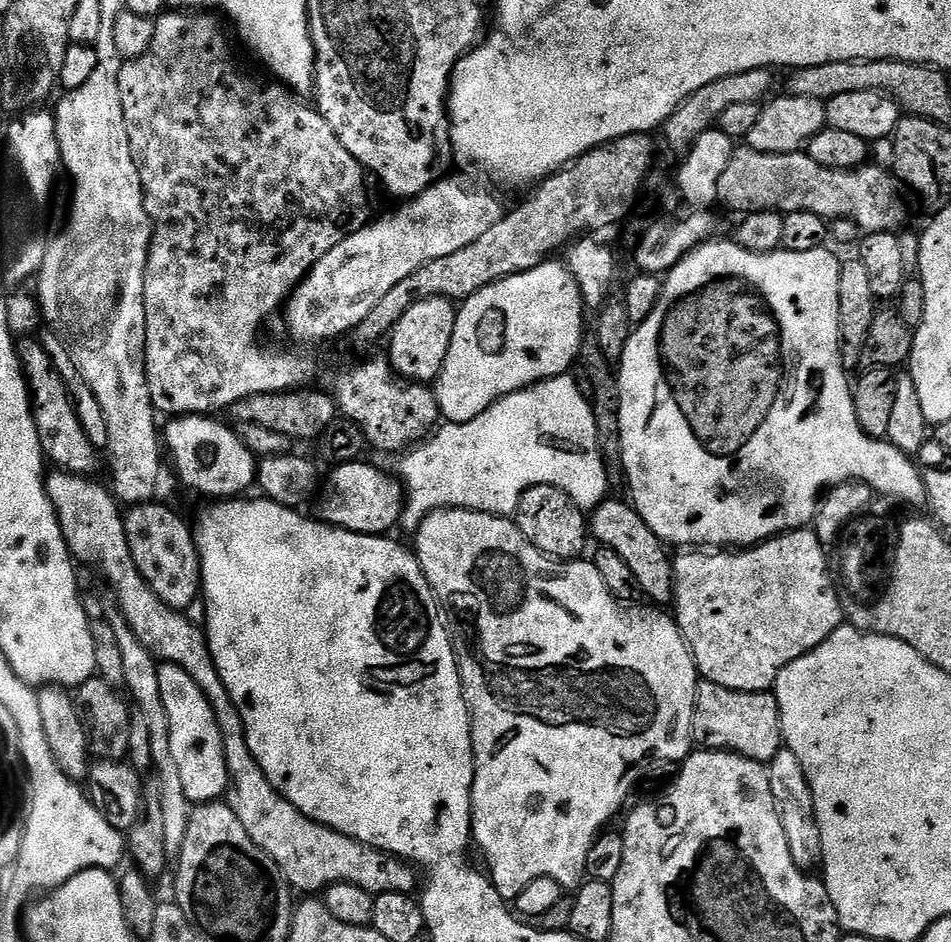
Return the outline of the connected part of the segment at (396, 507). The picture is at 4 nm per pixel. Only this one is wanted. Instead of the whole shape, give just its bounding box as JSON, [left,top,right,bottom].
[312,460,404,536]

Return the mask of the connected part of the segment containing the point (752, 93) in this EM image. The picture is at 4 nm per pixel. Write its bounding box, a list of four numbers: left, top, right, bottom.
[662,68,772,154]

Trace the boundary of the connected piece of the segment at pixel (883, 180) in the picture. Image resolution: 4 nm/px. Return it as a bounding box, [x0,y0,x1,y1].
[718,146,904,233]

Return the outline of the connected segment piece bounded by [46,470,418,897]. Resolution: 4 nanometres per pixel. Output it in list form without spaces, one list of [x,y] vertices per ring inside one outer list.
[[[59,470],[47,477],[48,497],[56,511],[68,551],[81,565],[94,564],[104,575],[105,582],[116,595],[115,607],[126,618],[130,630],[134,630],[134,638],[150,650],[152,657],[157,662],[177,664],[186,670],[186,674],[198,682],[198,690],[206,694],[222,734],[230,803],[234,814],[238,814],[238,822],[242,822],[246,834],[250,834],[250,842],[254,842],[254,846],[258,846],[258,850],[265,852],[278,866],[289,888],[297,893],[304,892],[300,894],[320,894],[332,884],[362,886],[362,890],[375,897],[387,892],[415,893],[418,872],[413,865],[311,820],[285,796],[272,789],[266,774],[262,774],[262,766],[258,766],[254,754],[250,754],[242,714],[238,714],[238,706],[234,706],[230,690],[226,690],[226,682],[222,682],[222,674],[218,674],[218,666],[214,666],[205,629],[189,620],[183,611],[163,604],[158,594],[146,586],[142,574],[138,574],[138,566],[134,566],[124,529],[124,516],[119,512],[121,509],[115,495],[105,485],[104,489],[94,483]]]

